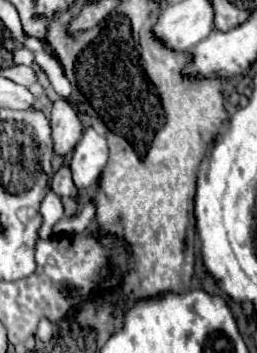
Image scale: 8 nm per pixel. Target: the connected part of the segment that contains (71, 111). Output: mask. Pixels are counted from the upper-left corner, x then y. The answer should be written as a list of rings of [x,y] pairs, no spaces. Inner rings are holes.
[[[57,100],[51,112],[51,136],[53,136],[53,154],[69,156],[73,144],[81,140],[81,122],[77,116],[77,108],[67,100]]]

